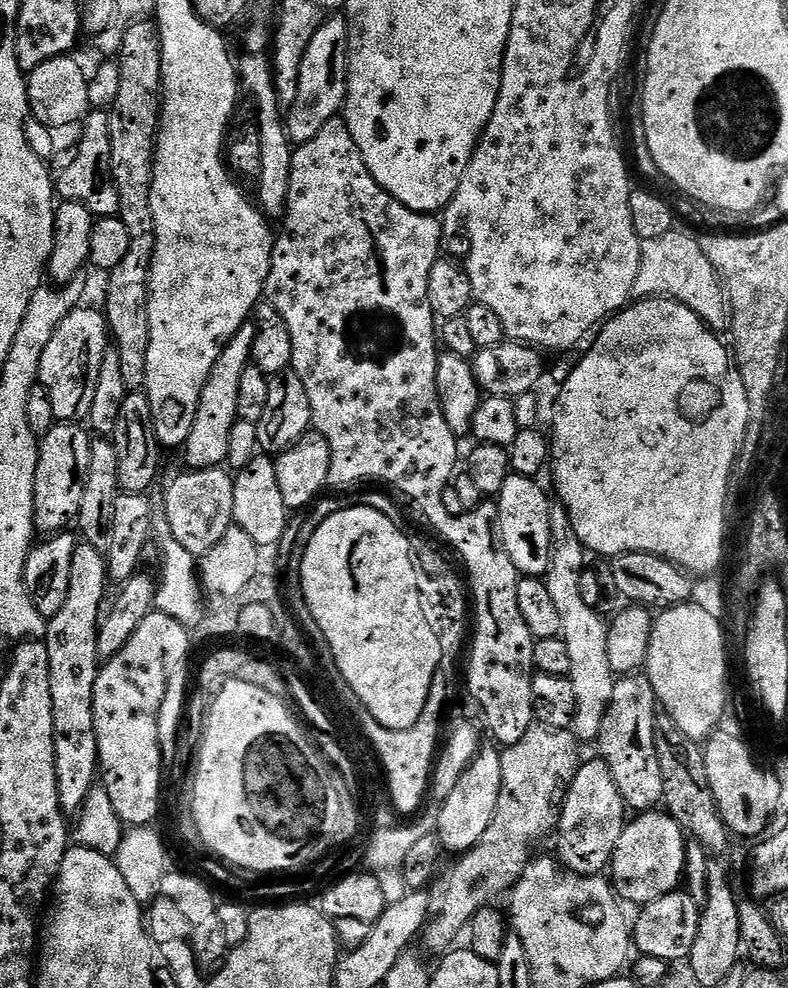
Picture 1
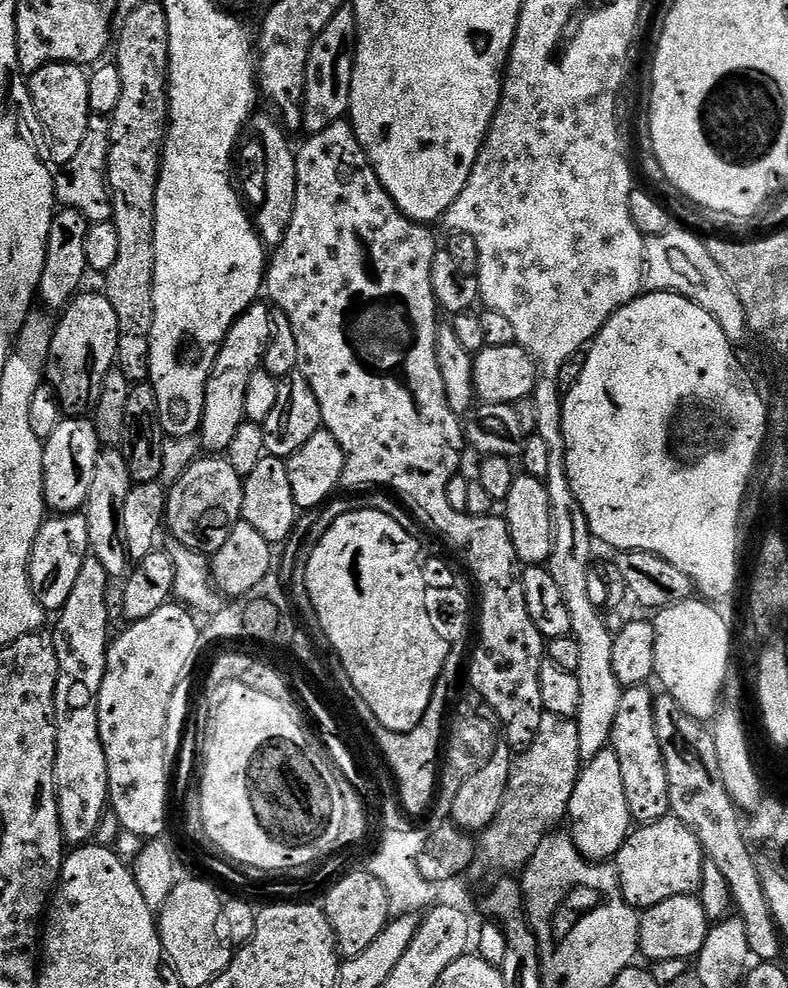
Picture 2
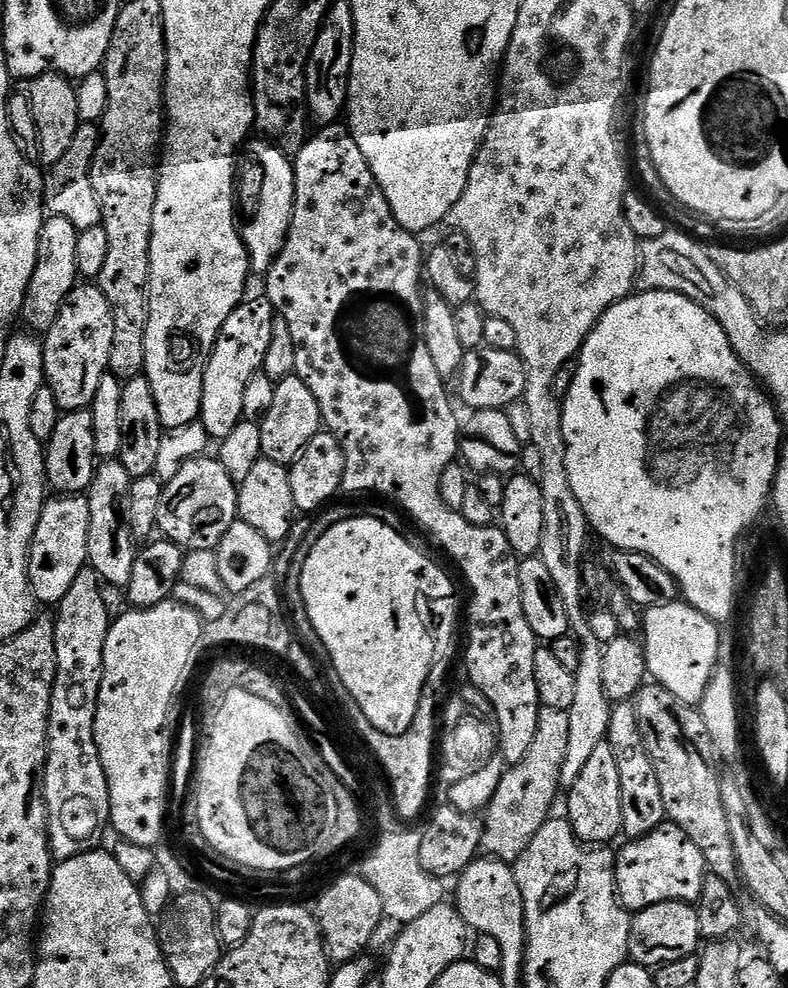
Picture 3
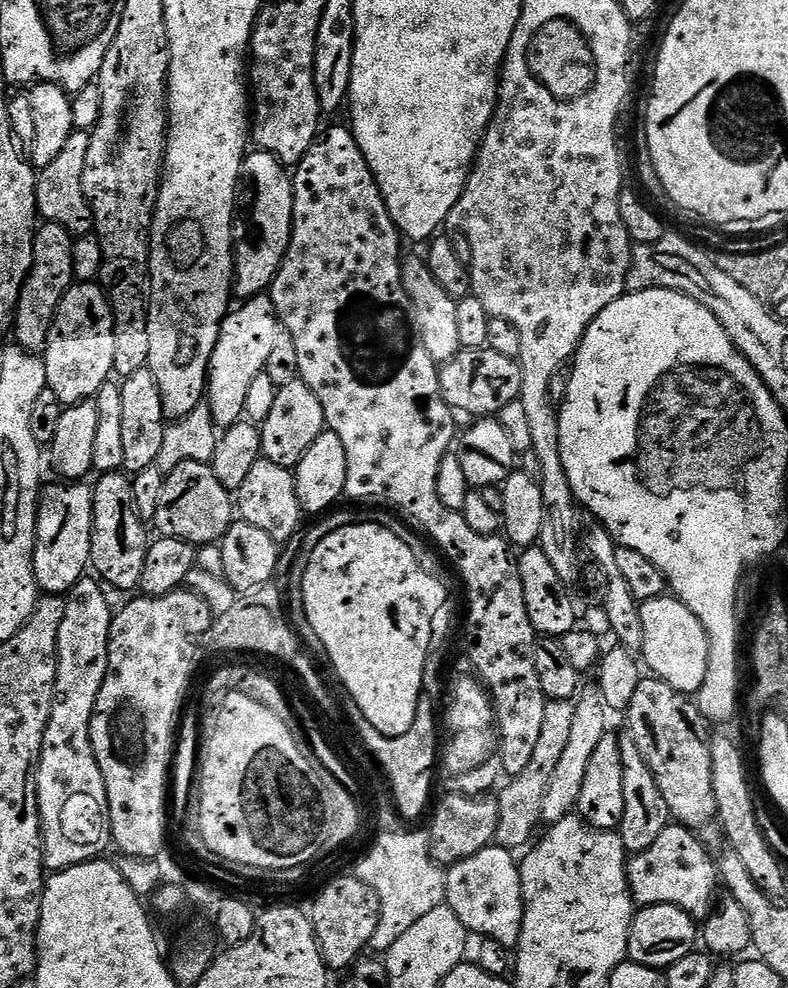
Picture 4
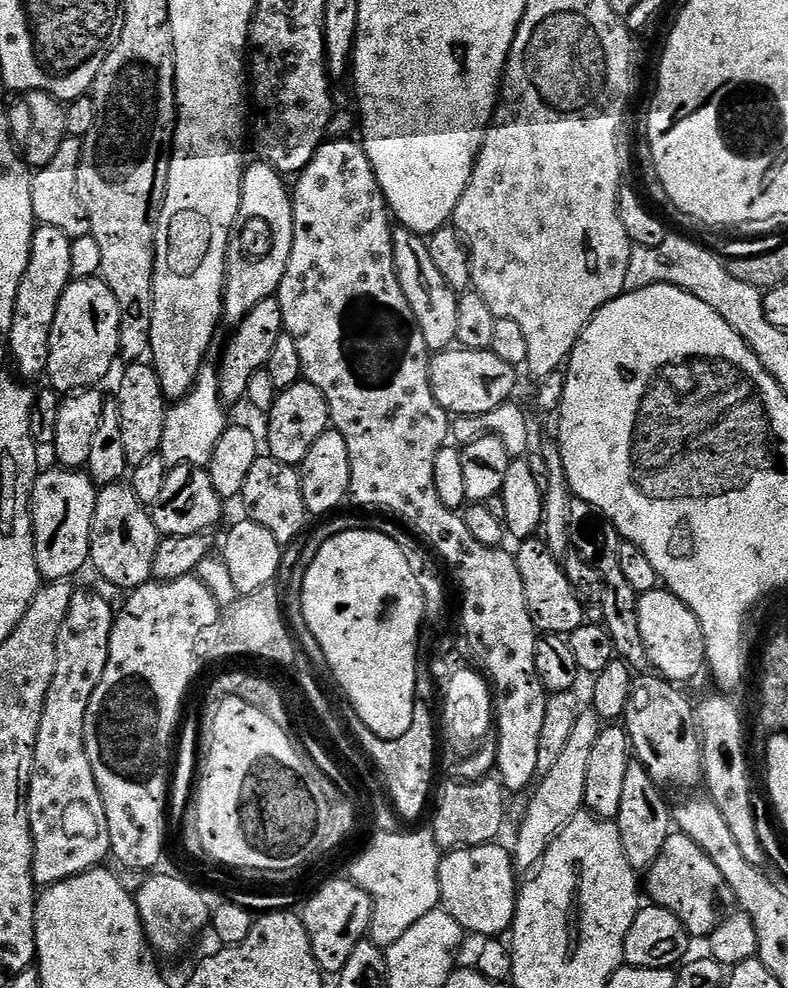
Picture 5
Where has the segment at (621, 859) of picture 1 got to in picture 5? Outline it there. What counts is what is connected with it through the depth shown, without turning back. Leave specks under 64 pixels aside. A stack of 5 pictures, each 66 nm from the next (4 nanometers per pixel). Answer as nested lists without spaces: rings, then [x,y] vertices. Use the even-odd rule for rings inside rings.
[[[676,830],[666,838],[666,846],[662,846],[662,854],[646,873],[646,896],[657,908],[670,910],[682,922],[689,937],[708,938],[712,931],[720,925],[722,913],[720,908],[733,903],[730,886],[726,886],[726,878],[718,874],[718,866],[706,858],[702,849],[694,843],[685,832]]]

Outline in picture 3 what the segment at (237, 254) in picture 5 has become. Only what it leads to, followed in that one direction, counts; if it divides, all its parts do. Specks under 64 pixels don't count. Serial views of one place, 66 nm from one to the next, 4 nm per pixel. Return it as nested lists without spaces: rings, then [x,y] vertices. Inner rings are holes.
[[[256,138],[256,149],[251,155],[260,163],[260,172],[264,177],[260,180],[260,197],[256,200],[256,213],[253,214],[252,221],[248,225],[243,225],[242,235],[248,251],[249,269],[253,273],[266,274],[278,258],[292,225],[296,197],[294,182],[296,166],[290,159],[289,153],[264,138]]]

